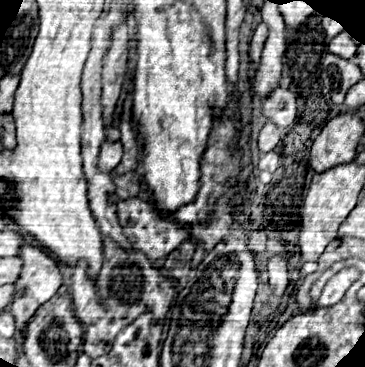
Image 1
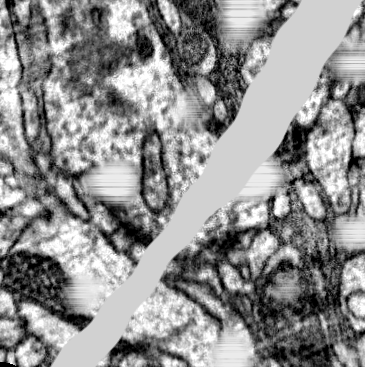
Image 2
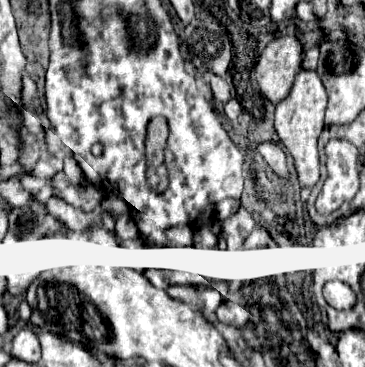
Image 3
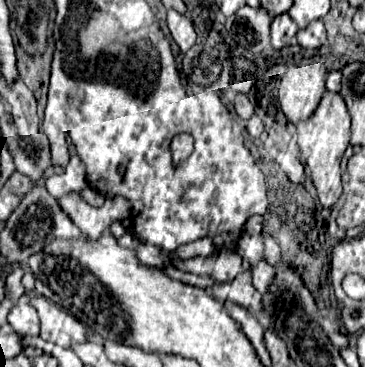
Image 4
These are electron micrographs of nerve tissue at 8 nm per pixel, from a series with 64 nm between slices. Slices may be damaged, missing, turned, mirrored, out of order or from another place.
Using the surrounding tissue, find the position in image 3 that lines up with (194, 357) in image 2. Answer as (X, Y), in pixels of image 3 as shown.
(191, 366)

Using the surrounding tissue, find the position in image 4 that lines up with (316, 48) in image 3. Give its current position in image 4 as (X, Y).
(340, 66)

